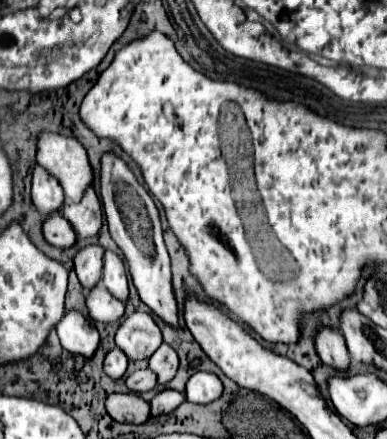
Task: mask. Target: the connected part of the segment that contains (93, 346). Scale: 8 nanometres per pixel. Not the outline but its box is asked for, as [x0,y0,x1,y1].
[56,311,98,357]

